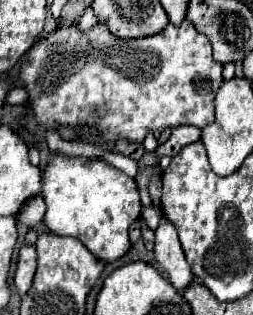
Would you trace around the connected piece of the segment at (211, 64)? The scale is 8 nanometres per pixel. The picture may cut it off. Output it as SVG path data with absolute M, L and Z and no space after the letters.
M184 20L180 26L174 26L174 24L168 24L160 34L154 34L154 36L148 36L148 38L116 38L114 34L110 34L110 30L106 28L104 22L96 24L94 28L82 32L78 30L78 24L70 24L70 26L60 26L56 30L52 30L46 38L40 38L30 50L28 54L24 56L22 60L22 66L20 66L20 76L18 76L18 86L24 88L28 92L28 106L26 106L26 114L22 114L20 118L20 124L22 128L30 130L30 132L38 132L42 138L46 136L46 130L58 130L60 126L68 126L72 130L78 132L80 140L82 142L88 142L90 140L90 134L80 134L80 128L88 126L88 128L94 128L96 134L102 138L102 142L106 144L108 150L116 152L116 142L118 140L126 140L126 142L134 142L134 144L142 144L144 138L148 136L148 130L150 132L156 132L156 130L164 130L164 128L178 128L178 126L196 126L196 128L206 128L208 124L214 122L214 96L218 92L218 88L222 86L222 64L214 62L212 58L212 46L208 42L208 38L204 34L200 34L194 24L190 20Z

